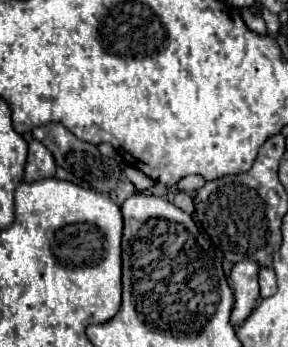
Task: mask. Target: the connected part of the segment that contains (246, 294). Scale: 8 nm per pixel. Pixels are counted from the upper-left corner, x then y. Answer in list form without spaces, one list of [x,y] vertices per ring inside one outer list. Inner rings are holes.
[[[242,260],[232,268],[230,280],[232,280],[232,288],[234,288],[234,312],[232,312],[232,324],[238,326],[246,320],[246,316],[250,316],[260,290],[258,290],[258,272],[260,272],[260,264],[254,260]]]

